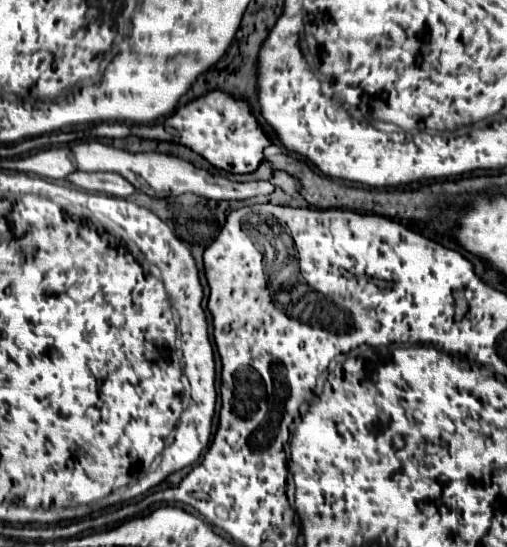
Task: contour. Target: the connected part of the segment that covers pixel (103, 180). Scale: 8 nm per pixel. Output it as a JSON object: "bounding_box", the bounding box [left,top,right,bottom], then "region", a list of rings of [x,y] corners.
{"bounding_box":[67,171,135,197],"region":[[[75,171],[67,177],[67,181],[79,189],[85,191],[95,191],[95,193],[105,193],[113,197],[129,197],[135,193],[135,187],[127,183],[123,177],[117,173],[83,173]]]}

